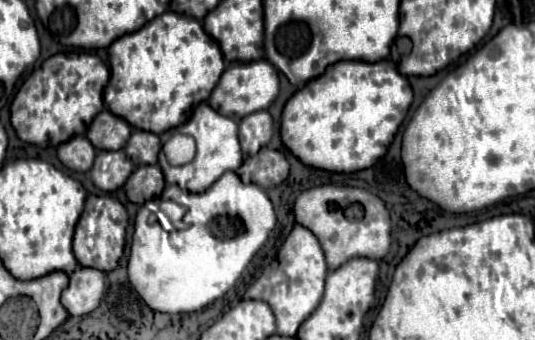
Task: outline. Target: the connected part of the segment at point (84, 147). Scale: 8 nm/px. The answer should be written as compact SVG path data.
M74 137L58 147L58 159L72 171L90 171L96 159L96 149L86 137Z

